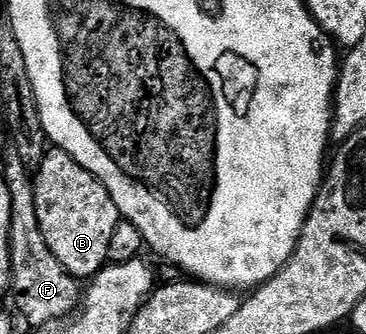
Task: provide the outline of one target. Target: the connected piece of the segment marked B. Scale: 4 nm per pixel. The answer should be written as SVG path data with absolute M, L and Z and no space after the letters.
M59 149L46 151L44 160L35 168L32 184L38 225L42 225L42 237L46 237L50 253L77 279L91 280L108 263L110 237L114 237L114 229L122 218L106 185L94 173L82 169L70 153Z

